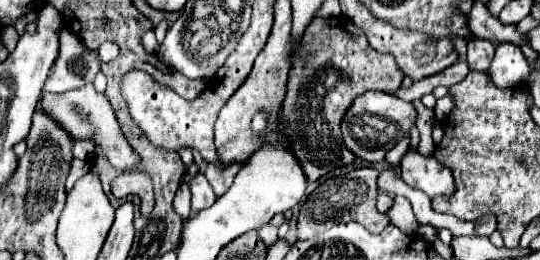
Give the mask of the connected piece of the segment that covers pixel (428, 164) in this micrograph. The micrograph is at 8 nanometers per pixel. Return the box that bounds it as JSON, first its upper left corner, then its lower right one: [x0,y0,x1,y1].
[401,148,455,196]

